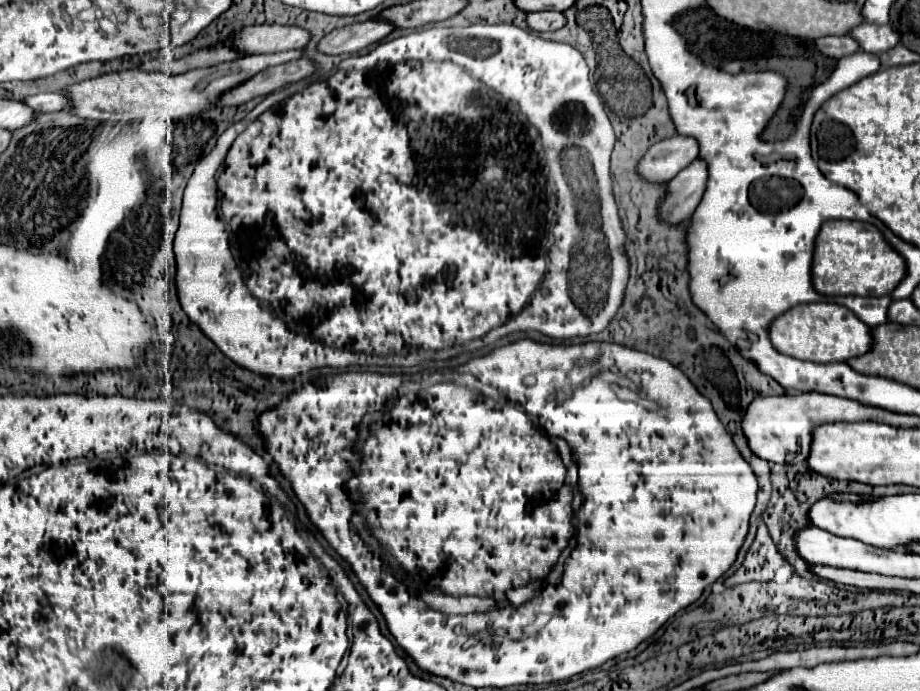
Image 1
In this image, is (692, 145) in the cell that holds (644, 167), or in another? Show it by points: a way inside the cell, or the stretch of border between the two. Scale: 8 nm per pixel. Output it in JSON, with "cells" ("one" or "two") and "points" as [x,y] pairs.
{"cells":"one","points":[[669,163]]}

